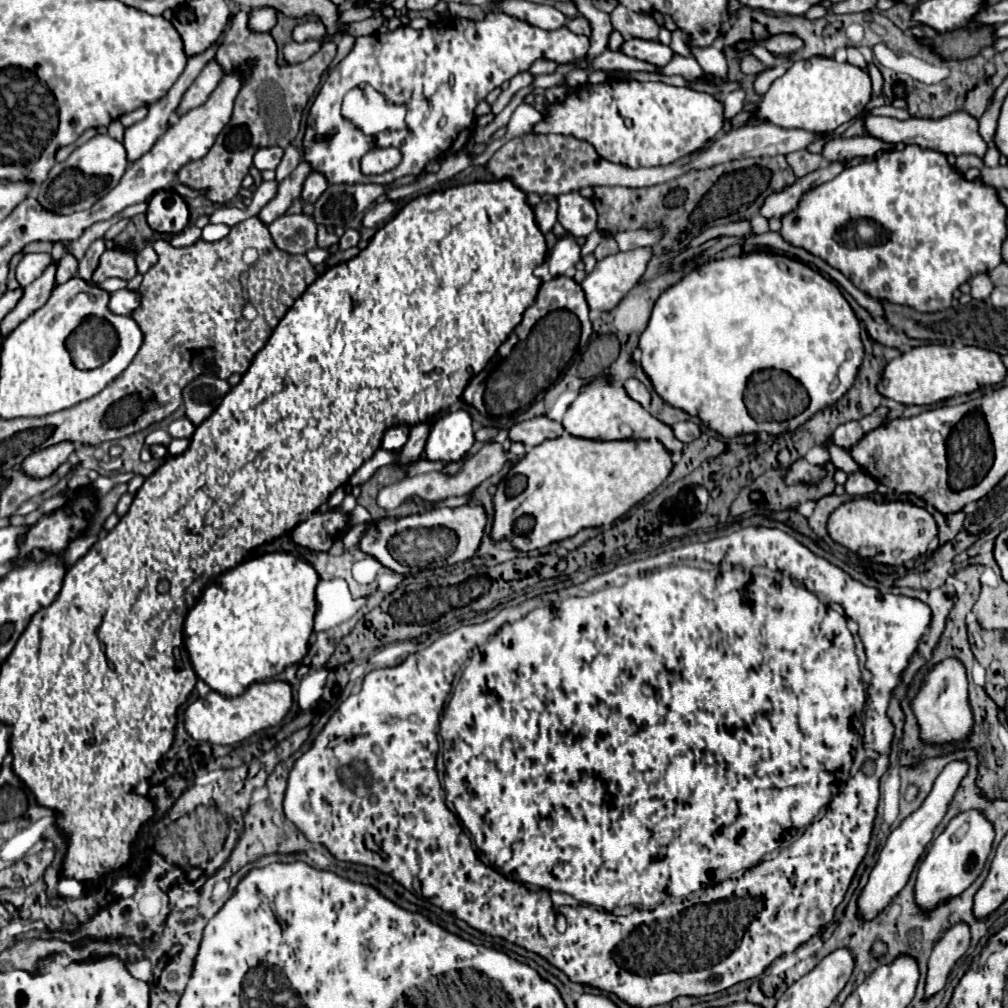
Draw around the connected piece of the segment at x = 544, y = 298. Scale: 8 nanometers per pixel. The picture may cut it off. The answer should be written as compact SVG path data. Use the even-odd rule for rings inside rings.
M560 276L554 278L550 282L544 282L534 306L530 306L524 312L522 322L514 328L512 336L498 348L496 356L508 356L514 348L514 344L522 338L526 338L530 334L530 330L534 328L534 324L544 318L546 314L554 312L554 310L570 310L578 316L580 320L580 346L584 348L592 336L592 322L588 318L588 304L584 300L584 292L582 288L568 276Z

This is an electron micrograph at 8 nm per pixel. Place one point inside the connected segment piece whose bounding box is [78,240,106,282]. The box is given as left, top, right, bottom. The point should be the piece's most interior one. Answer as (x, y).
(86, 266)

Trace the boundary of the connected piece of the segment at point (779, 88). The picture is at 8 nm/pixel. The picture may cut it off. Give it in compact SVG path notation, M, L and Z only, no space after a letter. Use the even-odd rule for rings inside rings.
M810 58L810 60L800 60L794 62L784 76L776 78L770 86L770 90L762 96L762 100L758 102L758 110L756 110L756 118L758 120L766 120L770 124L782 126L782 128L804 128L810 132L832 132L838 126L842 126L844 122L854 120L870 102L872 98L872 82L870 76L852 64L840 64L832 58Z

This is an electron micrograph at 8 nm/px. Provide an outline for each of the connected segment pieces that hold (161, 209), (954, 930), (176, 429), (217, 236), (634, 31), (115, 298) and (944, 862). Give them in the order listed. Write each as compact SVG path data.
M174 190L154 192L152 198L148 200L146 220L148 220L148 226L156 232L178 234L186 228L188 218L190 218L188 204Z
M956 924L944 934L944 938L936 944L928 960L924 998L934 996L946 986L952 966L956 964L958 958L966 954L968 946L970 946L970 930L966 924Z
M184 418L174 420L174 422L168 426L168 434L170 434L172 438L192 438L192 434L194 434L194 424L192 424L190 420L184 420Z
M208 224L206 228L202 228L202 240L204 242L218 242L224 236L228 236L230 228L226 224Z
M616 6L610 12L610 20L614 30L618 30L624 38L642 38L642 40L658 40L658 24L654 22L652 16L624 8L624 6Z
M116 290L110 294L108 300L108 308L114 314L124 314L130 316L140 304L140 294L138 292L130 292L130 290Z
M978 810L962 812L950 820L946 830L932 842L926 858L922 860L914 884L914 900L922 914L946 904L950 898L960 896L982 872L994 840L994 826Z

